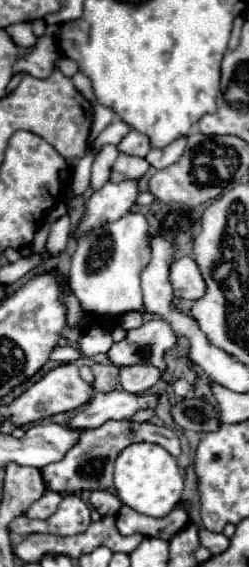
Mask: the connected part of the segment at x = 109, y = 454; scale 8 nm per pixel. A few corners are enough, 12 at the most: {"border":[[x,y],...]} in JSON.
{"border":[[106,421],[82,431],[64,459],[40,469],[48,491],[108,491],[114,461],[132,443],[172,457],[168,427]]}

